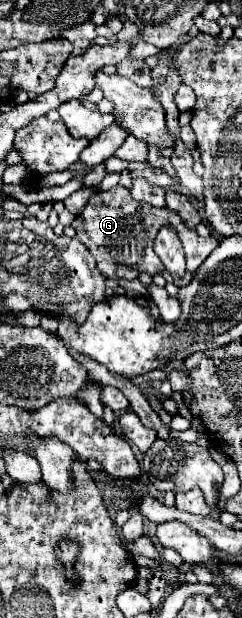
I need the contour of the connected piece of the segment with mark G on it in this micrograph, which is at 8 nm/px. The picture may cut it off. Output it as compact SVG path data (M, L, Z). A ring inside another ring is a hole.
M114 186L106 192L96 192L84 206L84 210L74 218L72 222L74 230L76 230L76 238L92 252L98 270L106 276L106 278L126 278L126 280L134 280L138 278L140 272L148 272L148 274L156 274L162 272L170 282L174 282L176 286L184 286L192 280L194 272L198 270L198 266L210 256L210 252L220 244L220 238L216 236L198 236L196 230L188 228L184 224L184 220L168 210L168 208L156 208L144 202L136 202L130 196L130 190L124 186ZM162 226L172 226L172 228L180 228L180 236L182 236L182 244L184 250L188 252L188 268L186 268L186 276L180 280L172 280L168 276L168 272L162 268L160 258L154 254L152 250L152 242L154 236L158 234L158 230Z

